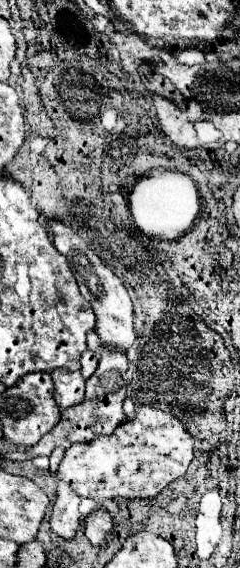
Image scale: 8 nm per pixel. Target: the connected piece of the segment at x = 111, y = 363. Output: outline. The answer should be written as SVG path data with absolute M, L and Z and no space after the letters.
M101 353L97 371L87 379L83 401L71 409L63 409L61 421L35 447L31 447L27 451L27 457L33 459L37 455L51 453L53 447L69 449L75 443L89 443L97 437L111 435L125 421L123 401L127 397L127 383L125 383L127 367L129 367L129 361L127 361L125 353Z

